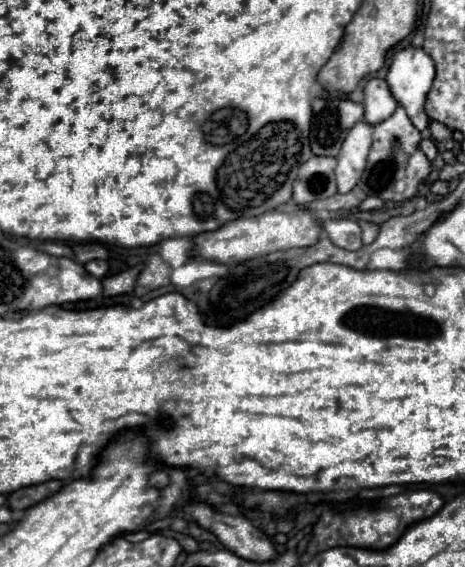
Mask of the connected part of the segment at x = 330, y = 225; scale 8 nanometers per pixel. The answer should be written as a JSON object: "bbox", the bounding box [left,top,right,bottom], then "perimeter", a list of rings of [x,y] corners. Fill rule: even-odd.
{"bbox":[323,220,361,250],"perimeter":[[[327,220],[323,222],[325,232],[329,234],[331,242],[345,250],[359,250],[361,244],[361,226],[355,220]]]}

